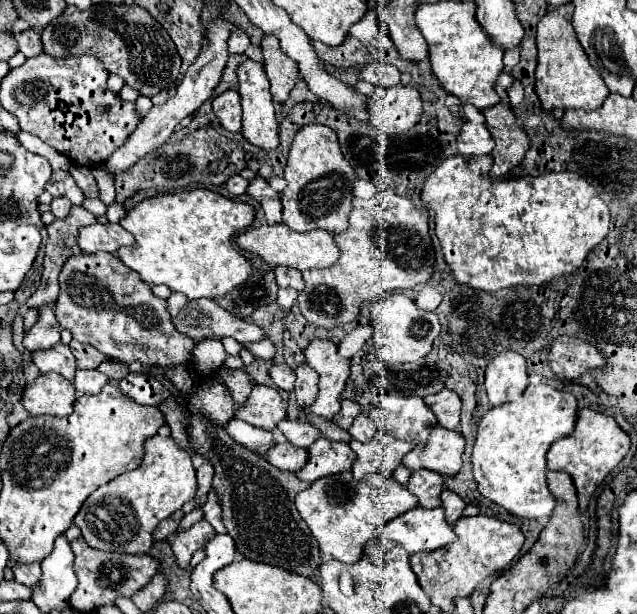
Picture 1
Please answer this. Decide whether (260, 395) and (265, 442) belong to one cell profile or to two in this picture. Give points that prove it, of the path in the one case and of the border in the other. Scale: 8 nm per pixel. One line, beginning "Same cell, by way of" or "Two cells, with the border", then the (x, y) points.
Two cells, with the border (234, 417), (237, 418), (237, 420), (242, 420), (243, 422), (247, 422), (247, 424), (251, 424), (251, 426), (255, 426), (263, 430), (272, 431)

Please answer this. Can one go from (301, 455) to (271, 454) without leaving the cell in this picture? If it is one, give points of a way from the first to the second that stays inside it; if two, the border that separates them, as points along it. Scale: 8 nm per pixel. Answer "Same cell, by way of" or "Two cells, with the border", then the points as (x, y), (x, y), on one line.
Same cell, by way of (287, 461)

